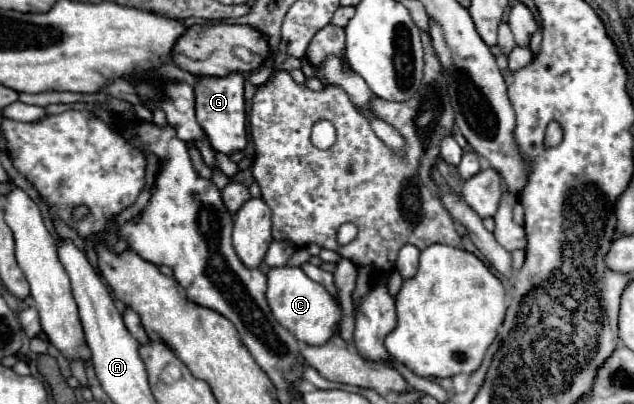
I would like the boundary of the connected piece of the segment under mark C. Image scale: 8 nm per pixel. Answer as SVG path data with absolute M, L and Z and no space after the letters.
M273 267L267 273L267 303L273 317L291 335L307 345L323 345L333 337L333 325L341 323L339 303L323 285L309 279L301 267Z

